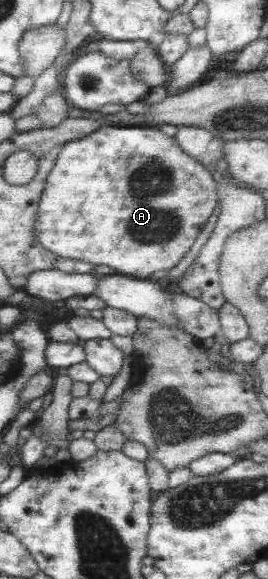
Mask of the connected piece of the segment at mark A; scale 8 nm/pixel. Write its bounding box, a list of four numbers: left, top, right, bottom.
[34,126,216,279]

